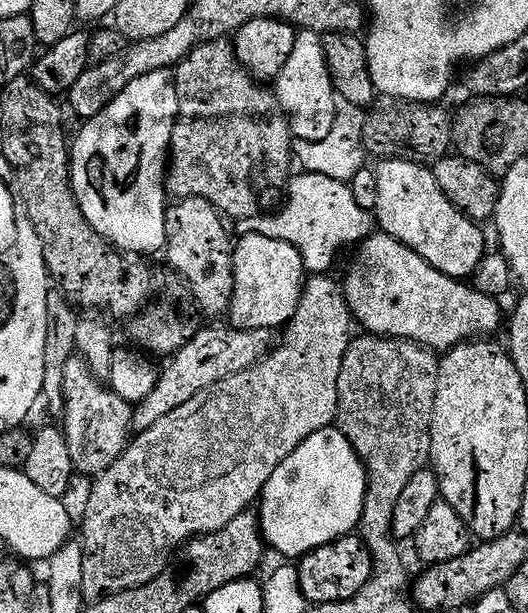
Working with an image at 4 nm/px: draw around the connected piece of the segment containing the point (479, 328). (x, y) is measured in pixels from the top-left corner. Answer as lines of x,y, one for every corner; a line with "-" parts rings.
380,230
374,231
372,236
362,240
353,261
349,264
349,273
343,279
345,301
349,303
349,310
358,325
361,324
366,333
374,336
394,336
400,340
413,340
425,348
431,348
438,354
444,354
456,344
463,344
466,340
485,338
501,324
501,303
495,296
483,294
472,283
451,279
447,274
435,270
415,250
411,250
394,236

